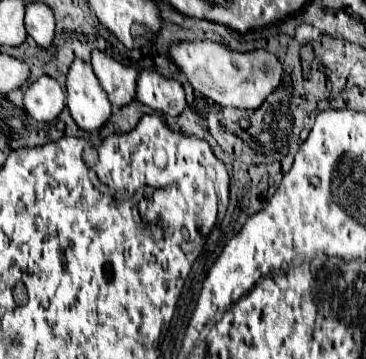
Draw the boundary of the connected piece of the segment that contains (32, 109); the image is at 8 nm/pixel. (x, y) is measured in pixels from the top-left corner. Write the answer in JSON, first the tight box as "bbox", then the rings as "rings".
{"bbox":[23,75,65,121],"rings":[[[43,75],[25,89],[23,105],[35,121],[53,121],[65,107],[65,93],[53,77]]]}

